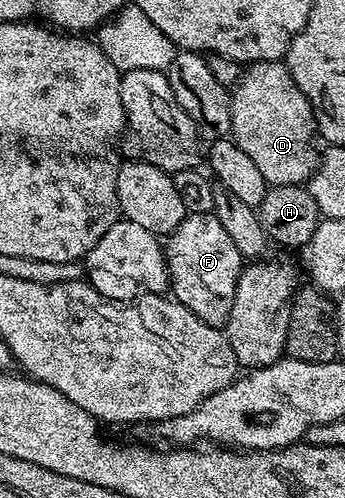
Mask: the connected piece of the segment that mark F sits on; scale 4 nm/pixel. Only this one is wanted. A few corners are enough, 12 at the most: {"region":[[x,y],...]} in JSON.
{"region":[[209,211],[164,244],[169,291],[222,328],[244,258]]}

